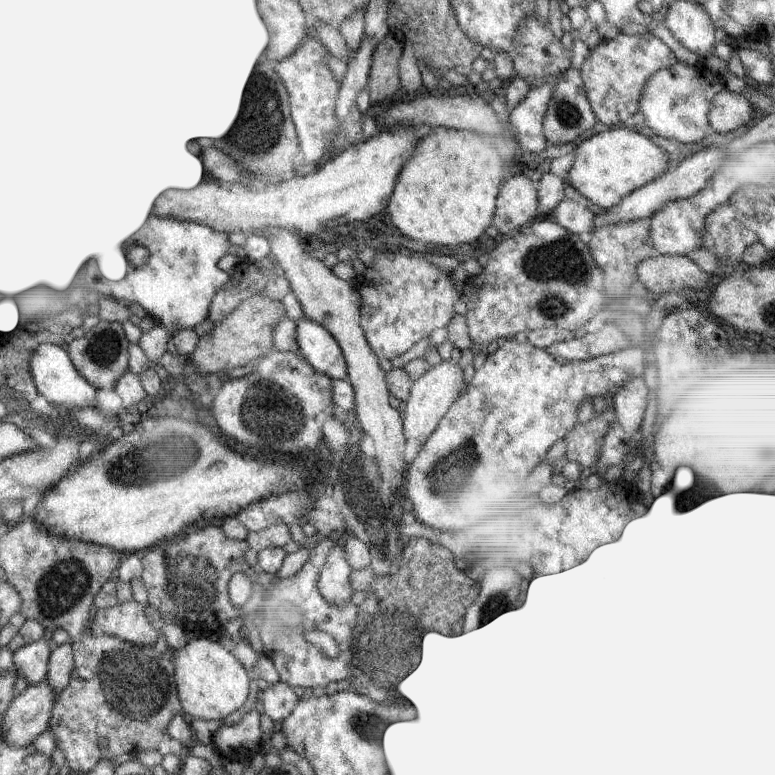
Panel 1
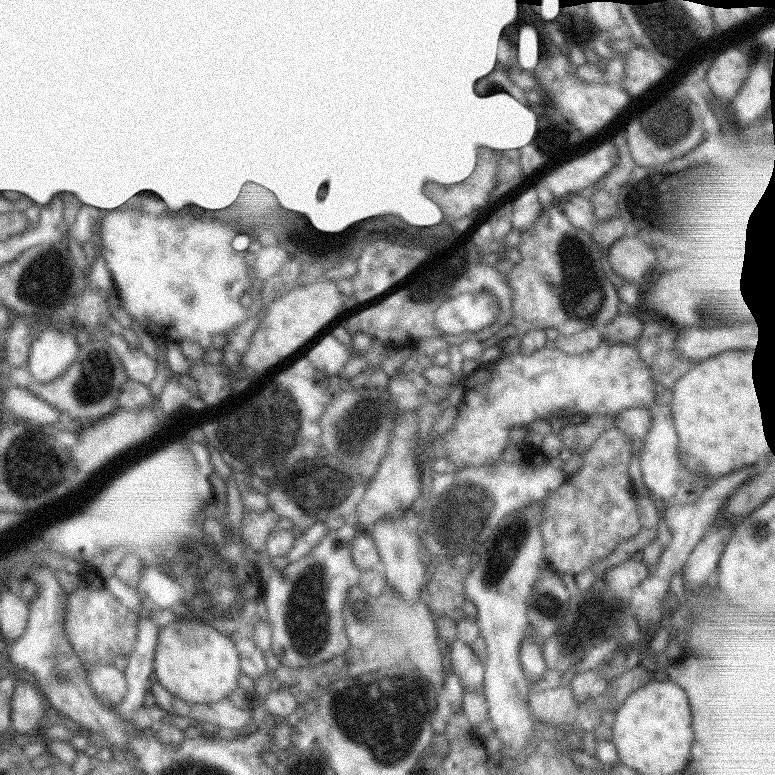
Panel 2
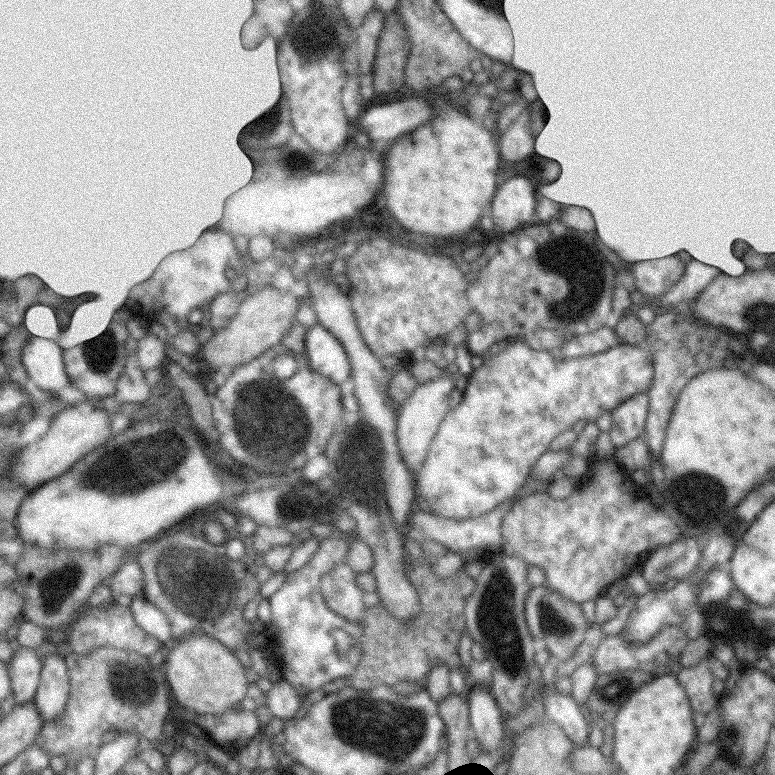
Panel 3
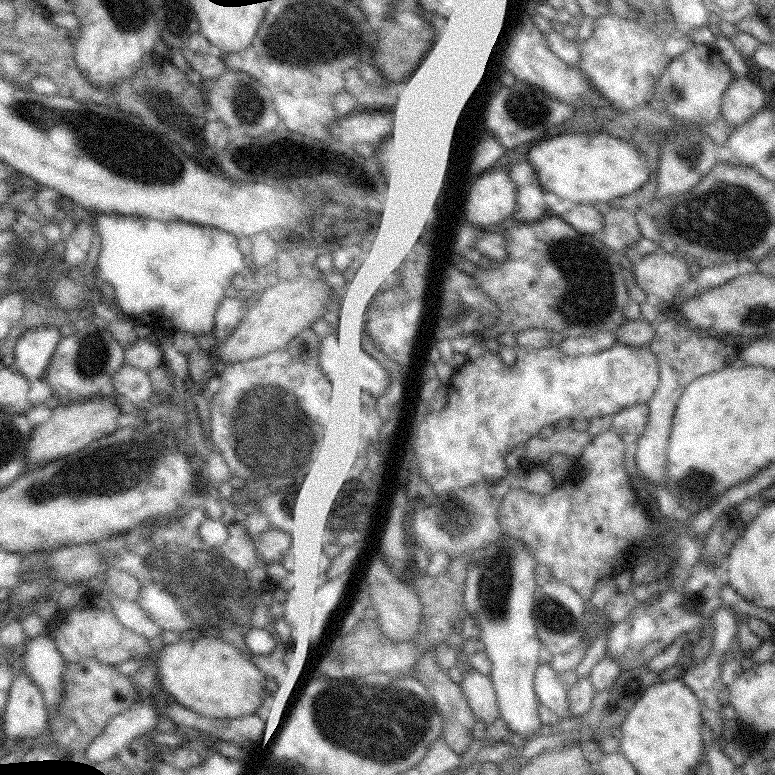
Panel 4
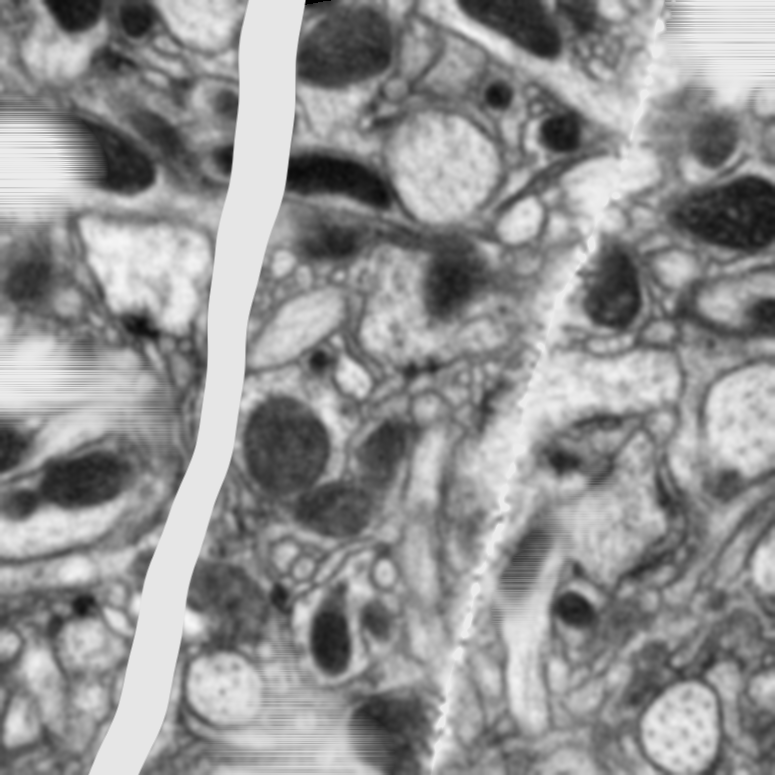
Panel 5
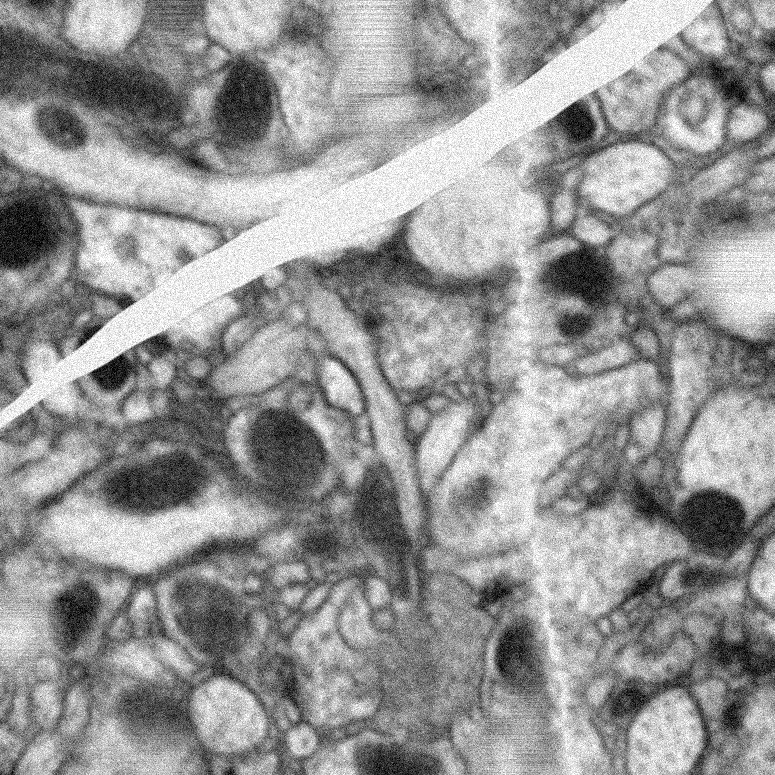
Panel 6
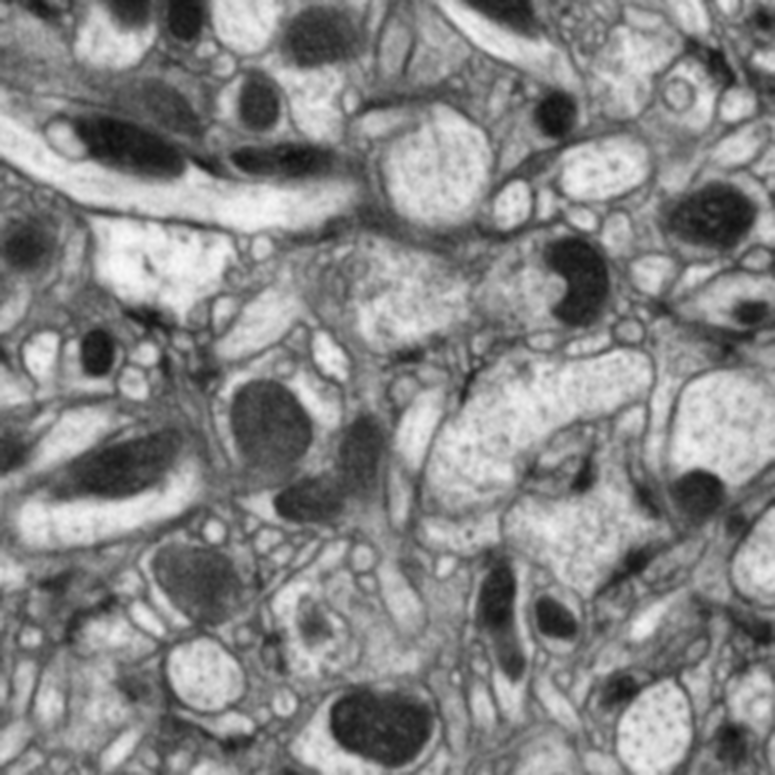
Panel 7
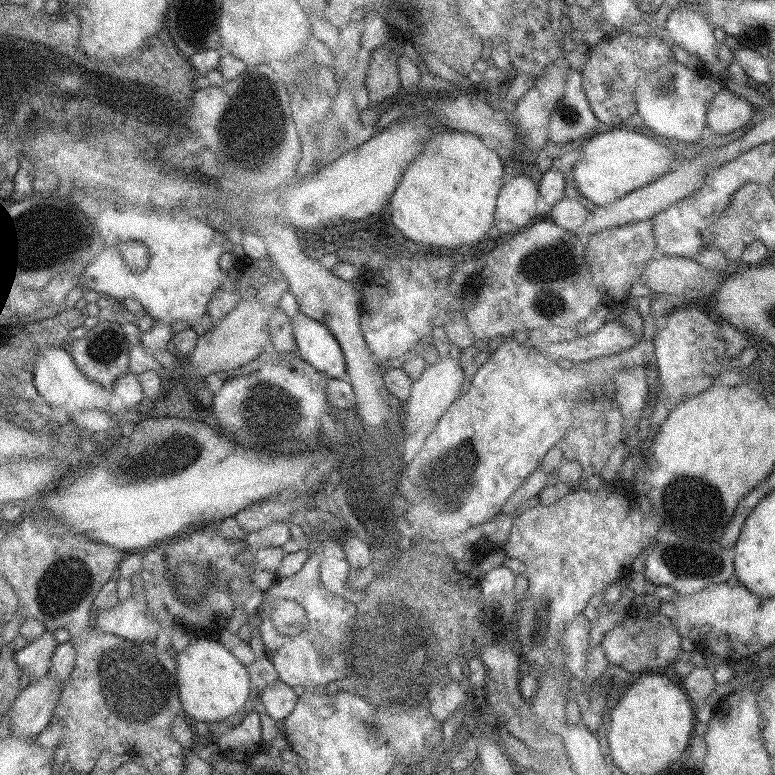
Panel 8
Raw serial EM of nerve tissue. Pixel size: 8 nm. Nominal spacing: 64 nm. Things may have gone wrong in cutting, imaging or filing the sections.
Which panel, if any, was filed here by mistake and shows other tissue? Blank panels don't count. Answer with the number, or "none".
none

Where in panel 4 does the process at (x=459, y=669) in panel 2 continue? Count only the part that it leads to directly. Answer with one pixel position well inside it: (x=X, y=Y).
(x=482, y=698)

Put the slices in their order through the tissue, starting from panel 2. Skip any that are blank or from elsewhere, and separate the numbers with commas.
2, 5, 4, 7, 3, 6, 1, 8

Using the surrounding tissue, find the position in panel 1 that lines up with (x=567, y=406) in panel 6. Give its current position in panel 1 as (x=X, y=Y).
(x=552, y=391)

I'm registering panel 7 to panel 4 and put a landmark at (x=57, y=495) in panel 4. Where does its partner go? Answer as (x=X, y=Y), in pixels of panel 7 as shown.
(x=69, y=497)

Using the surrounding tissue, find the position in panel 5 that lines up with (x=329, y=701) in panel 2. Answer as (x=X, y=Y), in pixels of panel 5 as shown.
(x=349, y=720)

